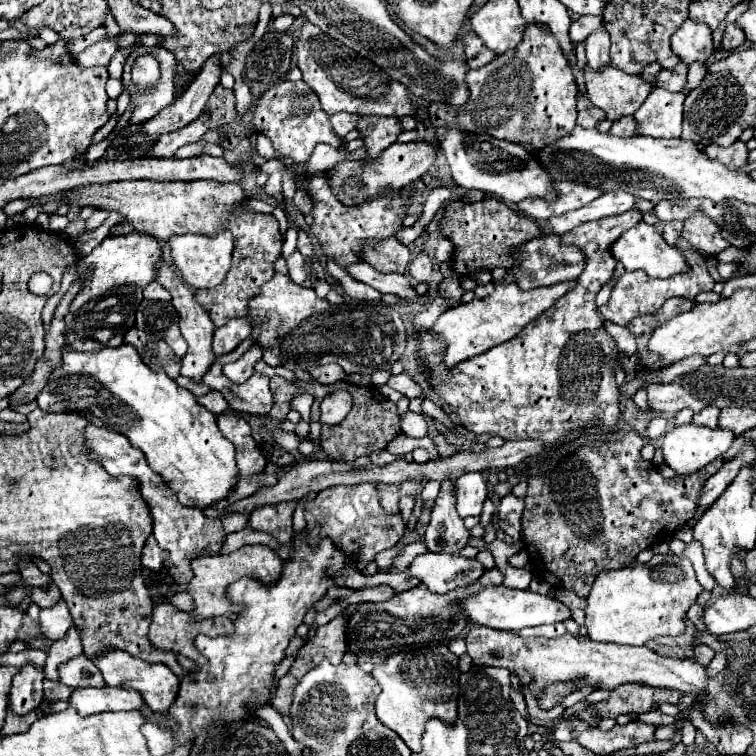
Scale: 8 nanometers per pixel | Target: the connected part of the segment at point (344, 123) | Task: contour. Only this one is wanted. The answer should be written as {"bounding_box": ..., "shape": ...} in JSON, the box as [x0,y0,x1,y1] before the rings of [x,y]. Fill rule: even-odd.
{"bounding_box":[332,113,358,139],"shape":[[[336,113],[336,115],[332,115],[332,127],[342,139],[346,137],[346,133],[356,129],[356,123],[358,123],[358,115],[352,115],[352,113]]]}

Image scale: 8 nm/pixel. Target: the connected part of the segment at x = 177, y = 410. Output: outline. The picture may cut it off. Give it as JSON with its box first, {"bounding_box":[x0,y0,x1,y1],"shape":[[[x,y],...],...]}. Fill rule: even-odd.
{"bounding_box":[36,345,236,507],"shape":[[[120,345],[116,349],[102,347],[100,351],[68,351],[62,355],[62,367],[54,369],[46,387],[36,397],[38,407],[48,413],[78,413],[96,427],[108,431],[120,431],[128,437],[132,447],[140,449],[154,473],[158,473],[168,485],[174,485],[174,493],[182,505],[206,507],[212,501],[224,499],[228,491],[236,485],[236,461],[234,445],[220,433],[216,425],[216,415],[196,403],[196,397],[170,379],[164,369],[152,371],[138,355],[136,347]]]}

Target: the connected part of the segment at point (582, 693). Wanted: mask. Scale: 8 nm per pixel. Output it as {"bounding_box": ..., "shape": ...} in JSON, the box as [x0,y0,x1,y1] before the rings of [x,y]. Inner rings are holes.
{"bounding_box":[564,685,599,706],"shape":[[[585,685],[584,687],[582,687],[582,690],[577,690],[575,692],[571,693],[570,695],[568,695],[564,699],[564,704],[566,704],[566,705],[568,704],[567,706],[571,706],[571,704],[574,705],[577,702],[581,702],[581,701],[585,700],[586,697],[590,693],[592,693],[598,689],[599,689],[598,685]]]}

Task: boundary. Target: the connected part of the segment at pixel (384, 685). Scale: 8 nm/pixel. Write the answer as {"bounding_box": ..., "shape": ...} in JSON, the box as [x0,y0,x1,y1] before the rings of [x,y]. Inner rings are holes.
{"bounding_box":[372,643,458,751],"shape":[[[444,643],[418,647],[414,651],[400,651],[390,655],[382,665],[376,665],[372,675],[380,685],[380,695],[376,699],[374,711],[382,725],[396,731],[410,751],[420,751],[420,739],[424,733],[424,723],[430,717],[440,717],[446,723],[456,719],[456,697],[458,697],[458,657],[450,653]]]}

